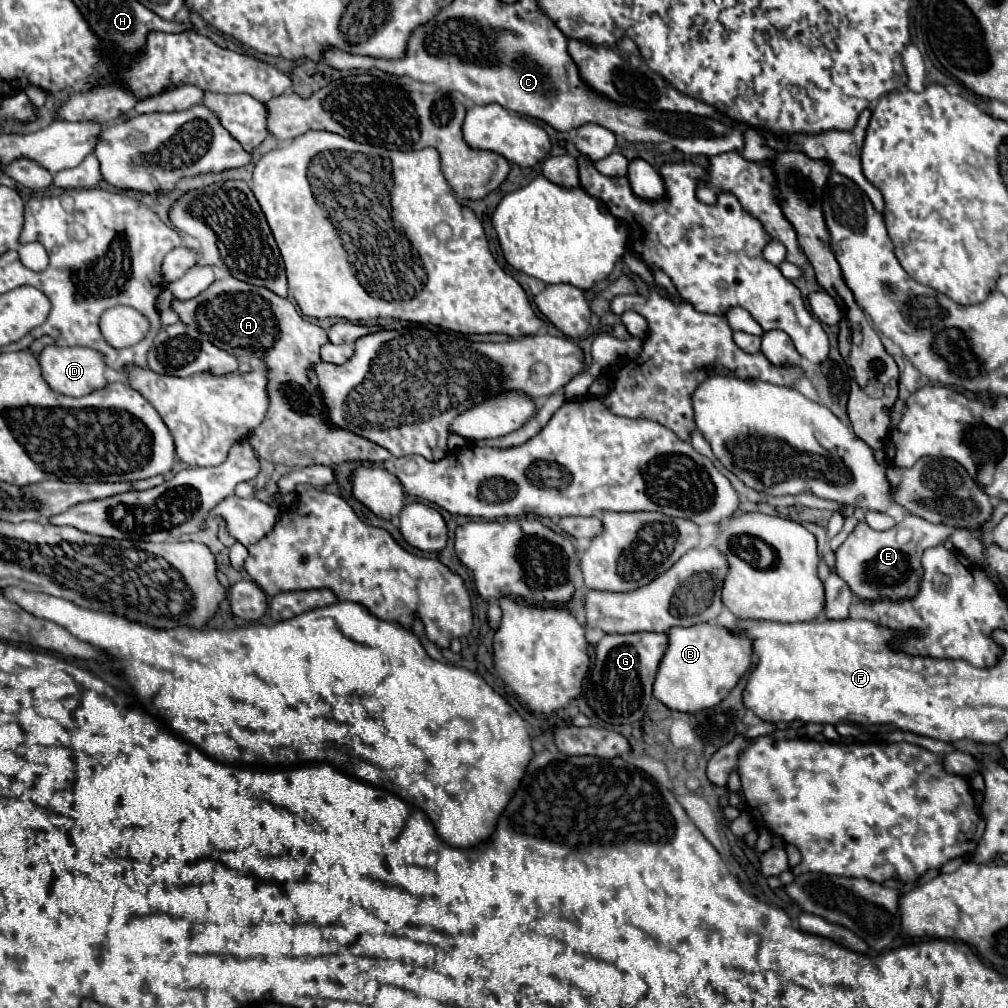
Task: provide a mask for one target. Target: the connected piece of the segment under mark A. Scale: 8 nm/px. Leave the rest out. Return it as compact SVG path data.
M228 275L214 281L194 299L174 299L172 309L182 323L202 331L202 335L206 335L216 347L226 349L242 361L248 357L260 357L266 361L266 367L270 369L270 407L264 421L252 431L252 437L248 437L248 443L258 457L290 469L338 465L344 461L384 463L392 457L384 447L378 447L368 439L350 431L334 431L326 425L326 409L322 407L318 389L310 385L306 371L320 361L320 347L328 343L328 335L322 327L298 315L288 299L278 297L266 287L256 287Z

